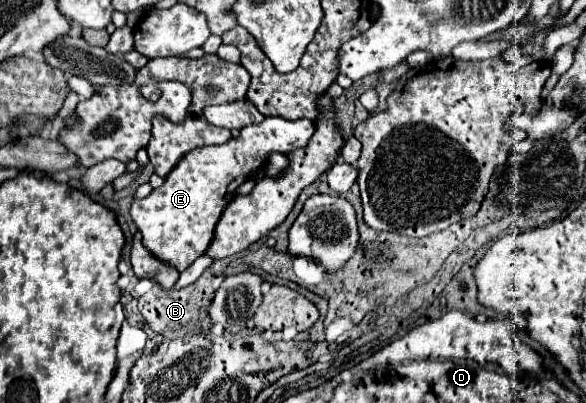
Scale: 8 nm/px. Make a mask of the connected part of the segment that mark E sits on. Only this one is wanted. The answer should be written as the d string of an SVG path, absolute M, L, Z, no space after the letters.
M266 117L258 125L242 127L240 135L210 147L198 147L182 157L182 161L168 173L164 183L144 199L134 199L130 217L142 233L142 245L162 263L184 271L196 257L200 257L214 235L220 213L232 201L238 185L254 179L258 169L266 167L272 153L292 153L306 147L314 135L310 119L280 119Z

